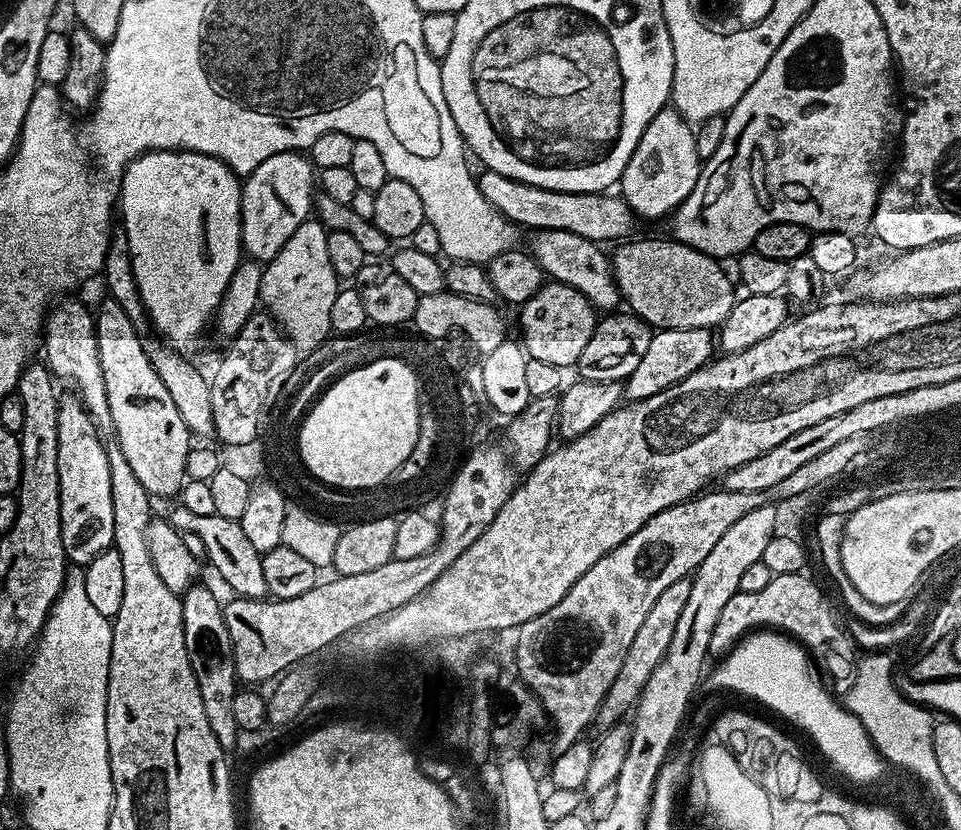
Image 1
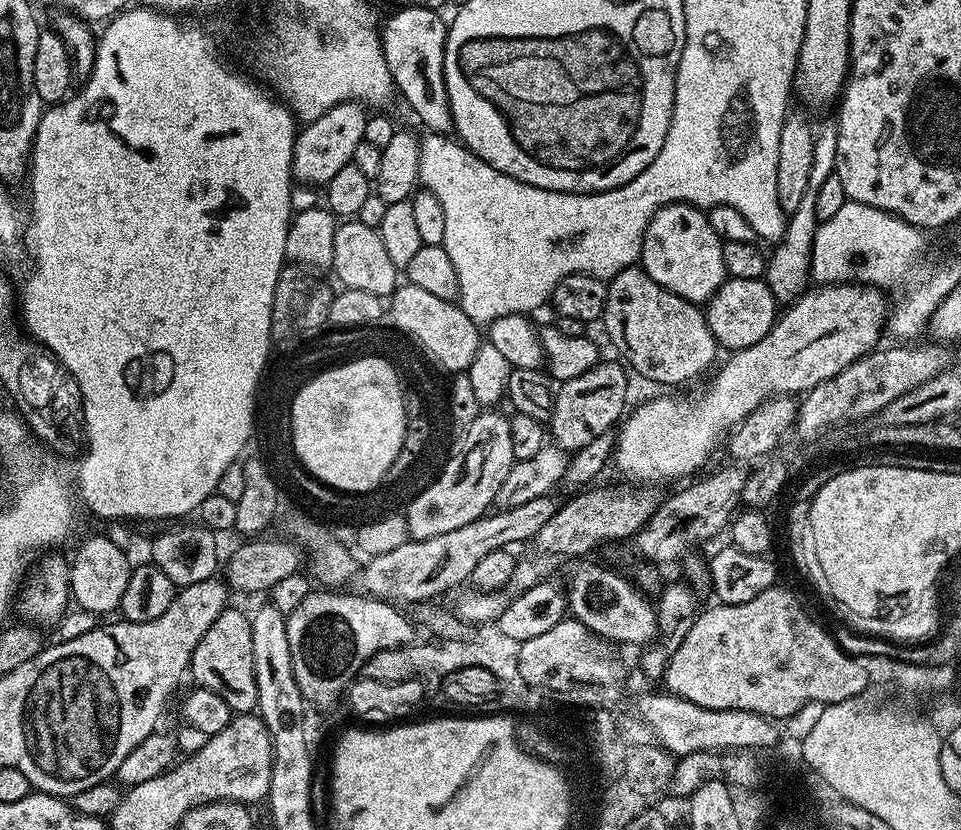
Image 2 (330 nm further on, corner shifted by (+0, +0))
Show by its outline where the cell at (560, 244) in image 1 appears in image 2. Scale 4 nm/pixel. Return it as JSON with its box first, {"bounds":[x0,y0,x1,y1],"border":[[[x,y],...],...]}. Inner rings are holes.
{"bounds":[604,266,718,384],"border":[[[640,266],[622,270],[607,281],[607,286],[604,332],[628,359],[626,364],[632,372],[656,384],[684,384],[713,367],[718,345],[714,334],[710,334],[708,319],[697,305],[654,282]]]}

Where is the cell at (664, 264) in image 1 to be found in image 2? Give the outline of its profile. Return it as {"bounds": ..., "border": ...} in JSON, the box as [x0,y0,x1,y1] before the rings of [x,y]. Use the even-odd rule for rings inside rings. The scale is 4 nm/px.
{"bounds":[703,278,778,352],"border":[[[728,278],[722,287],[708,299],[703,309],[708,319],[710,334],[714,334],[717,345],[721,349],[728,348],[732,352],[741,352],[746,346],[754,346],[754,342],[762,342],[766,334],[776,324],[778,302],[770,290],[767,279],[761,278]]]}

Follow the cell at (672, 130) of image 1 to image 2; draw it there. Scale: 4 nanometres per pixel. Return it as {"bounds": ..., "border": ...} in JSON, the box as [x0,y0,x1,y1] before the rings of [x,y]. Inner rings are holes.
{"bounds":[639,202,726,306],"border":[[[677,202],[664,205],[656,211],[654,218],[650,218],[642,242],[639,263],[648,276],[654,278],[654,282],[658,282],[666,290],[678,294],[691,304],[704,306],[725,282],[726,273],[722,262],[723,249],[724,241],[718,234],[714,234],[714,226],[710,226],[707,215],[692,204]]]}

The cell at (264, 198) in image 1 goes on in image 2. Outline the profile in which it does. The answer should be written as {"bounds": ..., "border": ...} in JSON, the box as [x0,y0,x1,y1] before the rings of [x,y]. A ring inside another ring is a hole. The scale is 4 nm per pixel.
{"bounds":[292,102,369,186],"border":[[[356,102],[339,104],[326,110],[326,114],[316,120],[307,121],[299,129],[292,159],[292,175],[301,185],[327,186],[342,166],[352,163],[354,150],[358,150],[366,134],[369,113],[363,110]]]}

